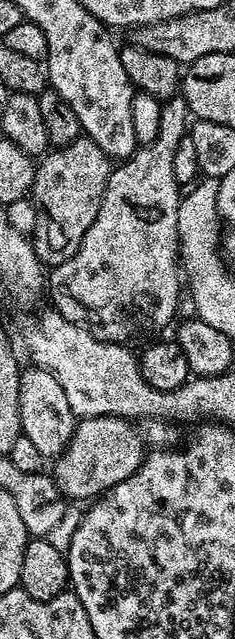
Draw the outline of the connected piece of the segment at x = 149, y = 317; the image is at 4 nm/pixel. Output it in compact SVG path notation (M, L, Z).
M179 94L162 103L157 137L149 144L138 147L129 159L120 161L110 171L99 214L95 214L91 230L83 234L79 250L75 250L67 262L48 273L47 296L53 299L52 307L55 311L63 314L67 322L75 322L75 326L87 330L104 344L128 345L129 340L144 332L157 332L169 323L172 325L173 315L178 315L183 295L183 272L179 267L177 227L183 192L175 182L171 162L175 159L179 142L187 134L190 116L187 102Z

